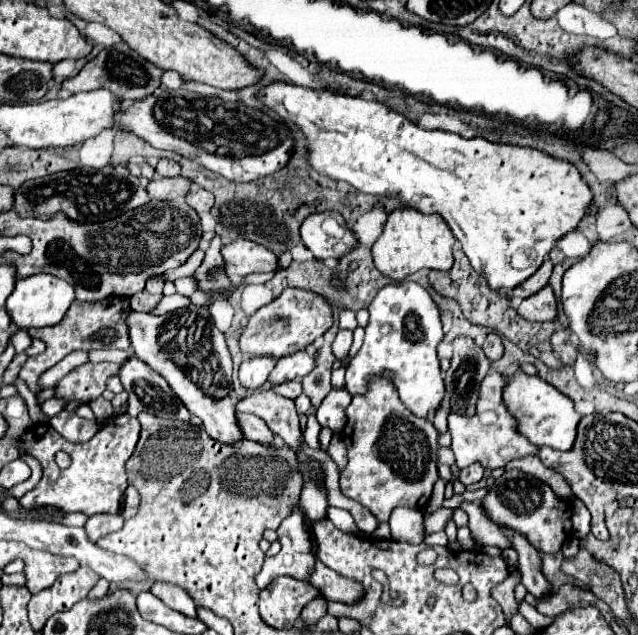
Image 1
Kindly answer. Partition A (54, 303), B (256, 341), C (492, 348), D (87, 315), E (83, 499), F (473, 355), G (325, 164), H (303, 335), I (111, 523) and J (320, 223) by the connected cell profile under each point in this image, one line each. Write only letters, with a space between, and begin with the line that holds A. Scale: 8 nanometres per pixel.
A
B H
C
D
E
F
G
I
J

